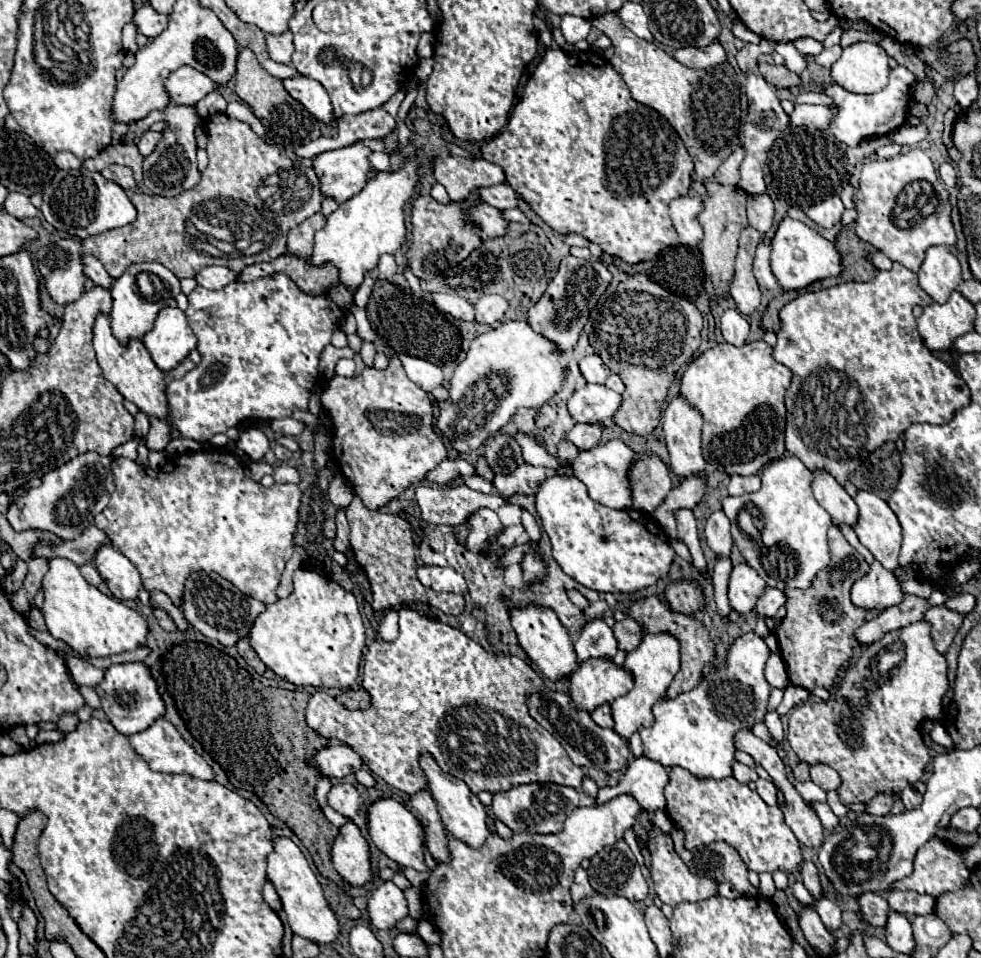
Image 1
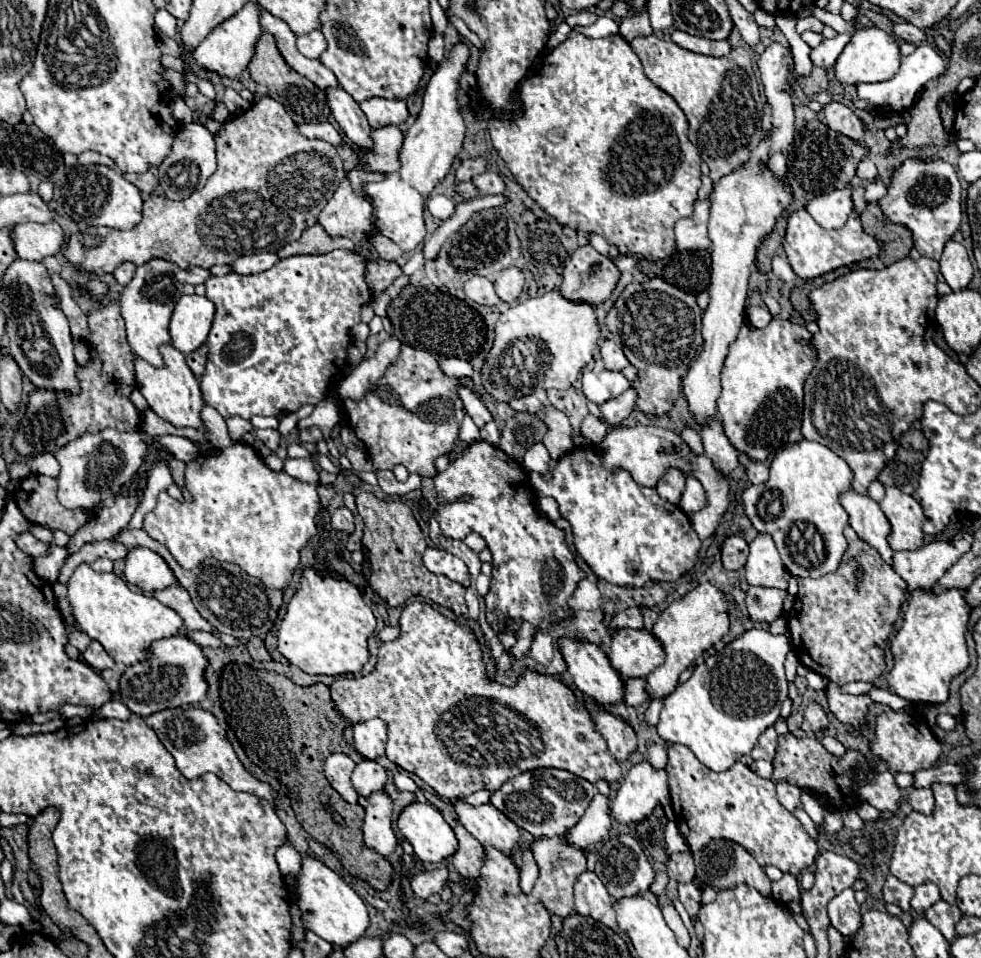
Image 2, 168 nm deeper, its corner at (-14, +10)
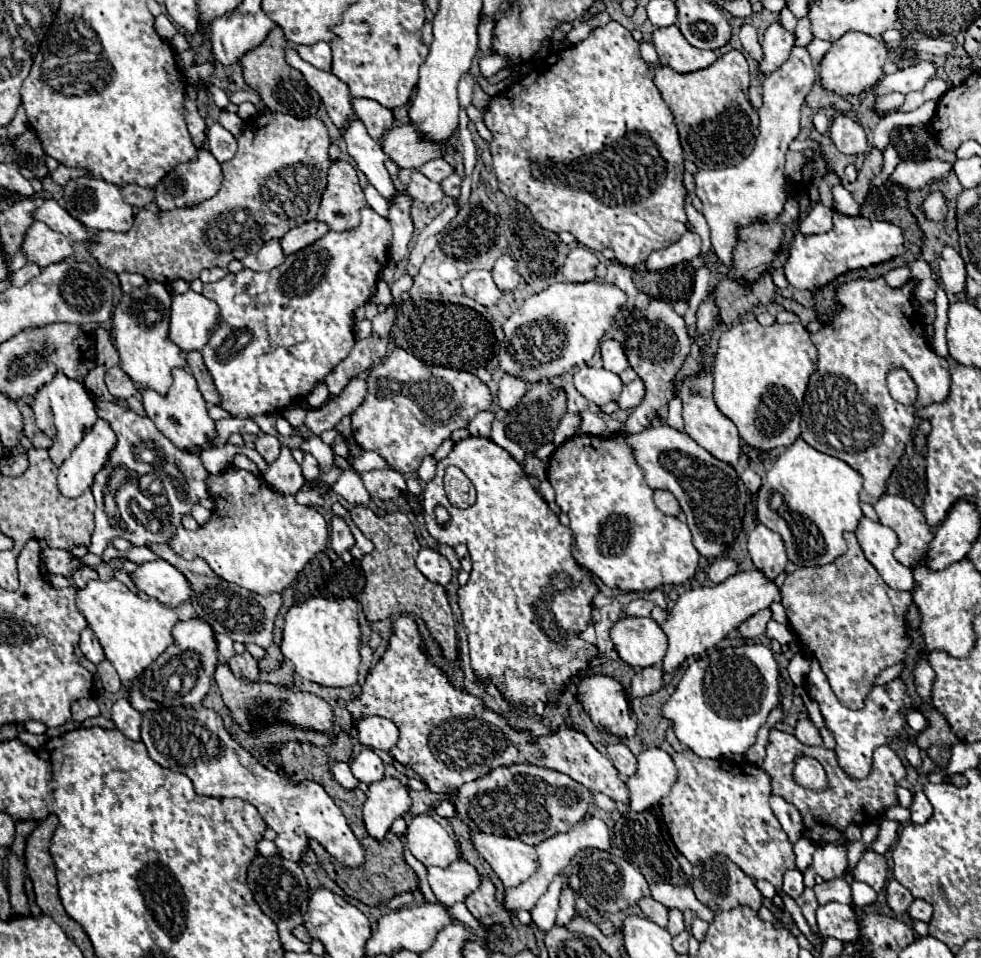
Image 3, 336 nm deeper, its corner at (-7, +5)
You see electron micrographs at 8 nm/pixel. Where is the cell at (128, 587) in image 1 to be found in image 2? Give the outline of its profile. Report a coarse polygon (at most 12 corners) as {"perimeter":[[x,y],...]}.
{"perimeter":[[147,547],[127,553],[125,579],[145,593],[177,583]]}

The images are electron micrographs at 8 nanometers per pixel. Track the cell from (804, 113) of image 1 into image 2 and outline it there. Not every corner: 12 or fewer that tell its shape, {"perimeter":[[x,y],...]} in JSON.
{"perimeter":[[839,101],[823,105],[827,125],[855,141],[863,123]]}

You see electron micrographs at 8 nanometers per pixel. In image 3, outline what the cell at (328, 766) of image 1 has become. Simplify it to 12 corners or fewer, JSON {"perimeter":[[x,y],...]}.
{"perimeter":[[382,716],[358,726],[358,740],[374,750],[390,750],[398,728]]}

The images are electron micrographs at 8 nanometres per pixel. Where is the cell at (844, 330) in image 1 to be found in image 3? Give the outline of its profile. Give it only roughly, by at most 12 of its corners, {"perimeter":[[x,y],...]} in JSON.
{"perimeter":[[910,280],[836,290],[812,342],[802,438],[864,478],[876,504],[918,402],[944,402],[948,362],[924,338]]}

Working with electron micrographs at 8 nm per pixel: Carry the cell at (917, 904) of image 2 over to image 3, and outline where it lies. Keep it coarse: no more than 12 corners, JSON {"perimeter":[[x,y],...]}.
{"perimeter":[[916,898],[908,914],[912,920],[930,922],[932,906]]}

